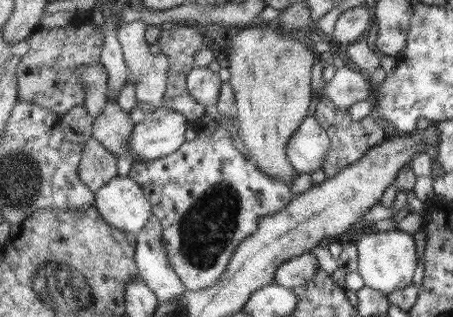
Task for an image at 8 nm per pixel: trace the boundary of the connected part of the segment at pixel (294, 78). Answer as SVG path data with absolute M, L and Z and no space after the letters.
M255 23L242 29L230 38L230 52L228 67L230 71L230 86L234 91L236 118L240 123L239 138L245 146L244 155L254 163L254 166L264 172L266 176L278 180L290 187L297 170L286 157L286 144L296 128L307 117L308 106L312 102L313 87L311 84L311 70L316 63L317 53L313 53L300 41L294 39L290 33L279 29L266 28L265 24Z

